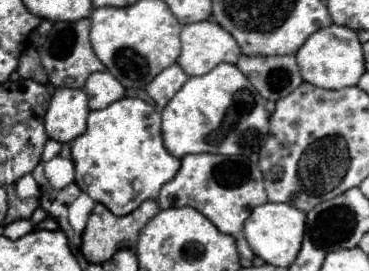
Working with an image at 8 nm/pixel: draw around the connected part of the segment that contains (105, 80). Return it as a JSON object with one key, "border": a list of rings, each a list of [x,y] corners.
{"border":[[[95,72],[87,78],[85,82],[85,94],[89,98],[89,108],[91,110],[101,110],[113,104],[115,100],[123,98],[125,88],[107,72]]]}

